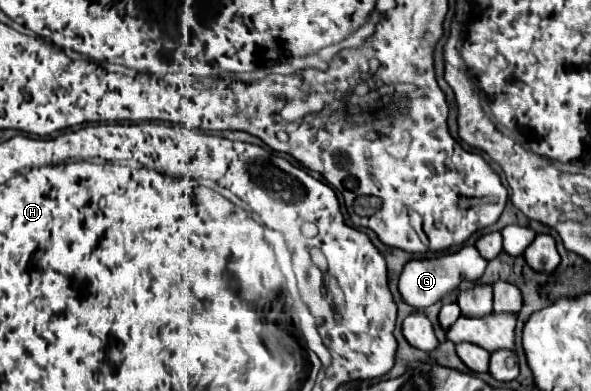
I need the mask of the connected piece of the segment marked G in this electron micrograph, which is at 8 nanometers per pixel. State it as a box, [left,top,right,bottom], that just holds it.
[398,246,488,310]

